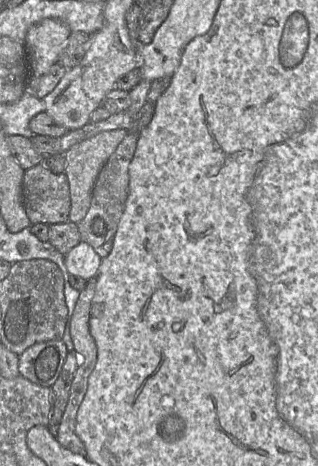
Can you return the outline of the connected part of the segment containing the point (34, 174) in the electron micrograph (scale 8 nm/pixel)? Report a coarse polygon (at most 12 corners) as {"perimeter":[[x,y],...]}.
{"perimeter":[[42,162],[24,171],[31,224],[69,221],[65,173]]}

